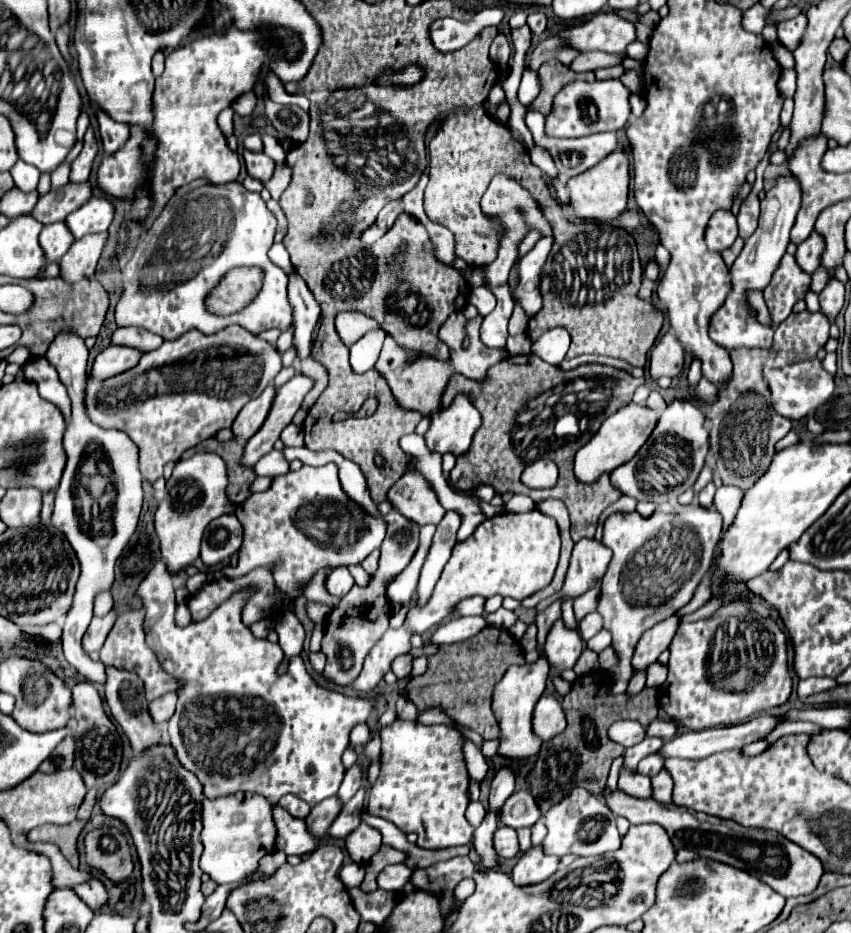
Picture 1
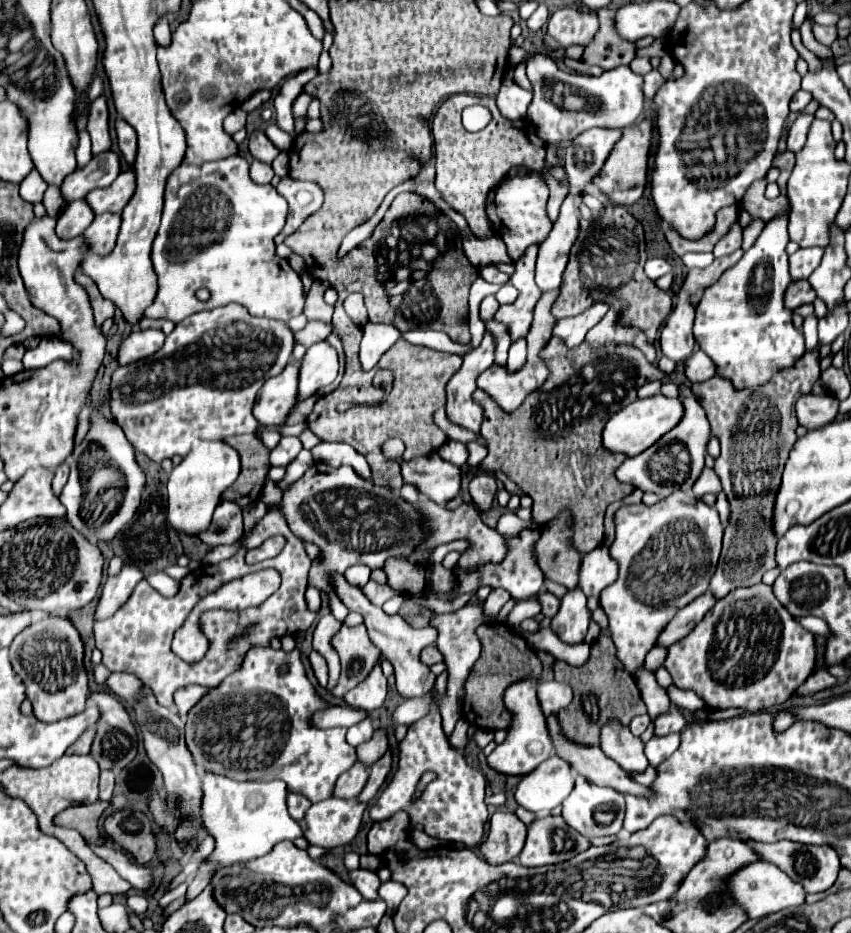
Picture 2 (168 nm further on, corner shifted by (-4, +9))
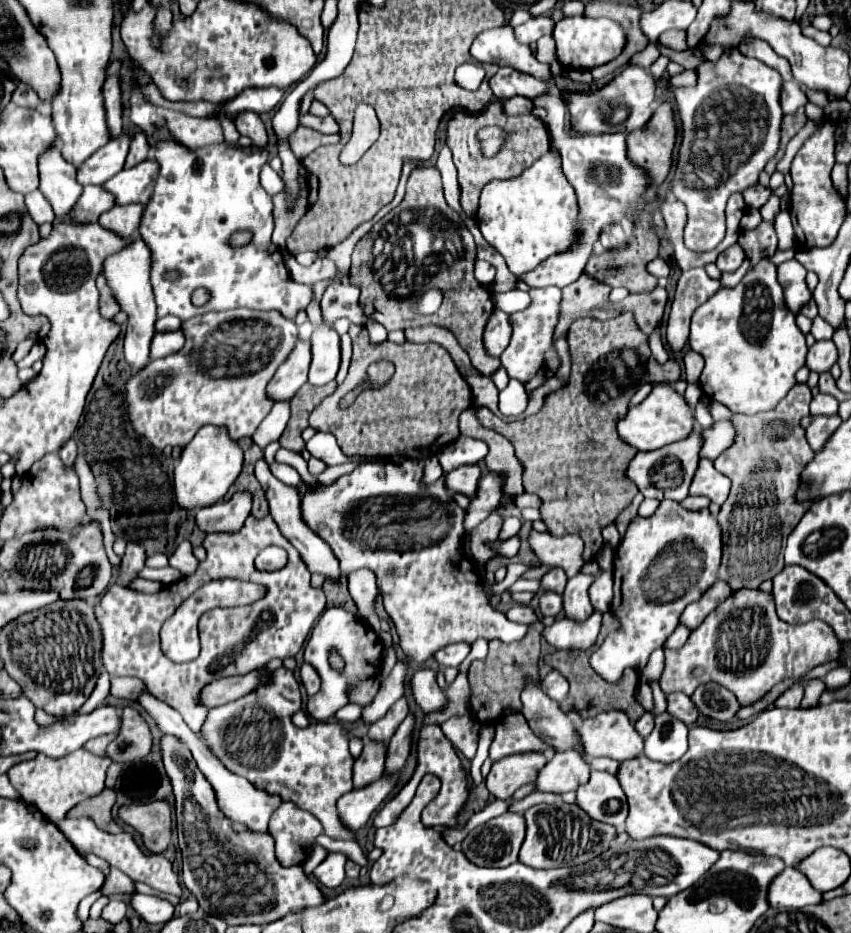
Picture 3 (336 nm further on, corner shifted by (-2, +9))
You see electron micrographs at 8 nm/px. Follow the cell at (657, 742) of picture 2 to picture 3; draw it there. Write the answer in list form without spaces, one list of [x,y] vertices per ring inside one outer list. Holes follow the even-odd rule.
[[[667,712],[655,718],[653,732],[645,738],[645,756],[655,762],[675,762],[687,752],[687,726]]]

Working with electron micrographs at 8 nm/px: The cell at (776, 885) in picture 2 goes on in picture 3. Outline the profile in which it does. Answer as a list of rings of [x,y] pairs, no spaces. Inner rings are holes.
[[[785,868],[777,874],[767,888],[767,902],[771,908],[805,908],[821,900],[821,892],[809,886],[805,874],[793,868]]]

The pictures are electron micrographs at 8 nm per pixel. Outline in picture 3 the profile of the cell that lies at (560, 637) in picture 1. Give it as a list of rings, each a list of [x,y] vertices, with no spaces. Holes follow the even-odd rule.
[[[577,574],[567,582],[563,592],[563,610],[569,620],[585,622],[593,614],[593,606],[587,594],[587,588],[591,586],[591,582],[593,582],[593,576],[585,576],[585,574]]]

